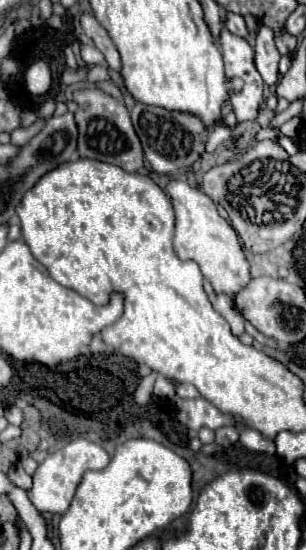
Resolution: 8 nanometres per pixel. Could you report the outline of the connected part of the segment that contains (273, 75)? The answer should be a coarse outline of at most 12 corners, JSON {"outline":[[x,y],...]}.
{"outline":[[261,26],[255,38],[255,66],[265,84],[279,78],[273,32]]}

